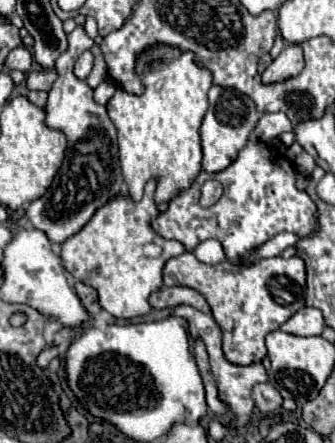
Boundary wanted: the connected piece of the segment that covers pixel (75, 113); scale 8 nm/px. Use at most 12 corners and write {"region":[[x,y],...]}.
{"region":[[83,26],[55,62],[47,126],[67,136],[51,188],[25,210],[57,244],[123,190],[115,126],[73,74]]}

